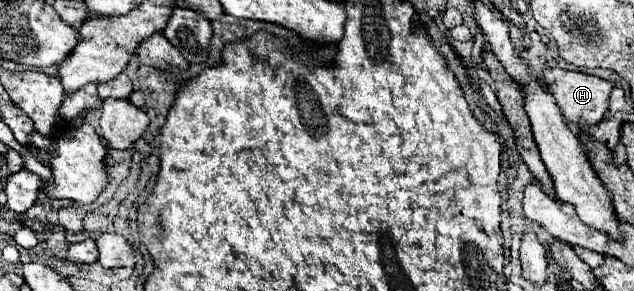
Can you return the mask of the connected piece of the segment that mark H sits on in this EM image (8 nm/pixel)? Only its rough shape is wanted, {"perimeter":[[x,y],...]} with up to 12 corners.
{"perimeter":[[544,69],[572,129],[596,125],[612,83],[566,69]]}

